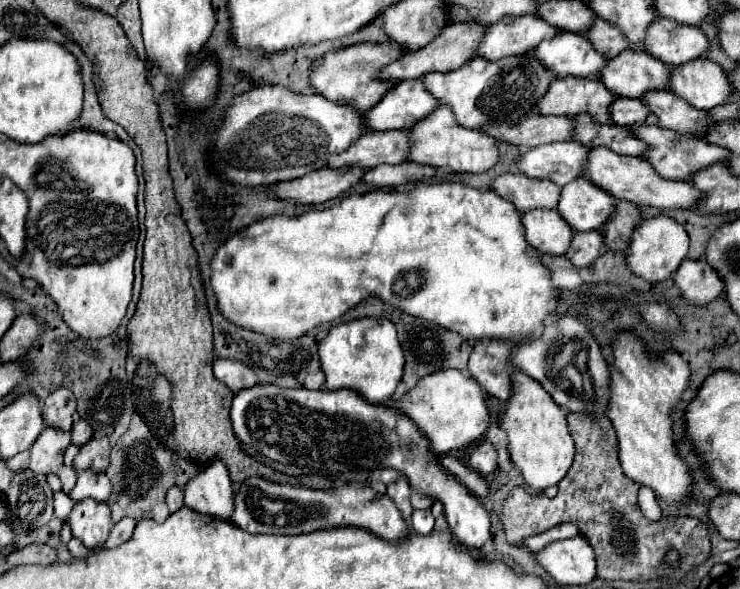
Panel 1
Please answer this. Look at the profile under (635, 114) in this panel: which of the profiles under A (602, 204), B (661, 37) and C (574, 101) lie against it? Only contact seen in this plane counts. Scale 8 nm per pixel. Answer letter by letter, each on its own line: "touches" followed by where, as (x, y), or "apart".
A: apart
B: apart
C: touches (609, 110)

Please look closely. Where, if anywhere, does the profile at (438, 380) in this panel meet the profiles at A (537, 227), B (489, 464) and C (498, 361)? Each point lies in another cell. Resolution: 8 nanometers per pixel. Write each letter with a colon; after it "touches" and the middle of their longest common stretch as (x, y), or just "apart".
A: apart
B: touches (476, 443)
C: touches (478, 384)

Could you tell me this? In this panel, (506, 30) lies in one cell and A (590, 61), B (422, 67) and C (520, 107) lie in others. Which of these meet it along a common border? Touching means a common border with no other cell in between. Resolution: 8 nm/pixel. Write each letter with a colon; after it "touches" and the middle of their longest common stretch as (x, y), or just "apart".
A: touches (542, 41)
B: touches (482, 40)
C: touches (500, 58)

